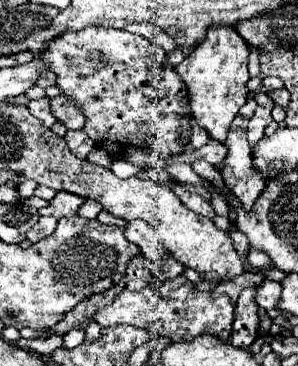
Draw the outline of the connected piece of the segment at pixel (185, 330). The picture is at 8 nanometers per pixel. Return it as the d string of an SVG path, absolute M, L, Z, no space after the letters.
M184 275L177 276L164 284L150 284L140 292L124 290L116 300L100 310L94 320L104 326L128 324L136 328L144 328L154 336L166 336L170 340L192 340L198 334L212 334L222 342L228 340L232 322L234 322L234 306L228 296L214 296L212 292L196 292L194 284Z

